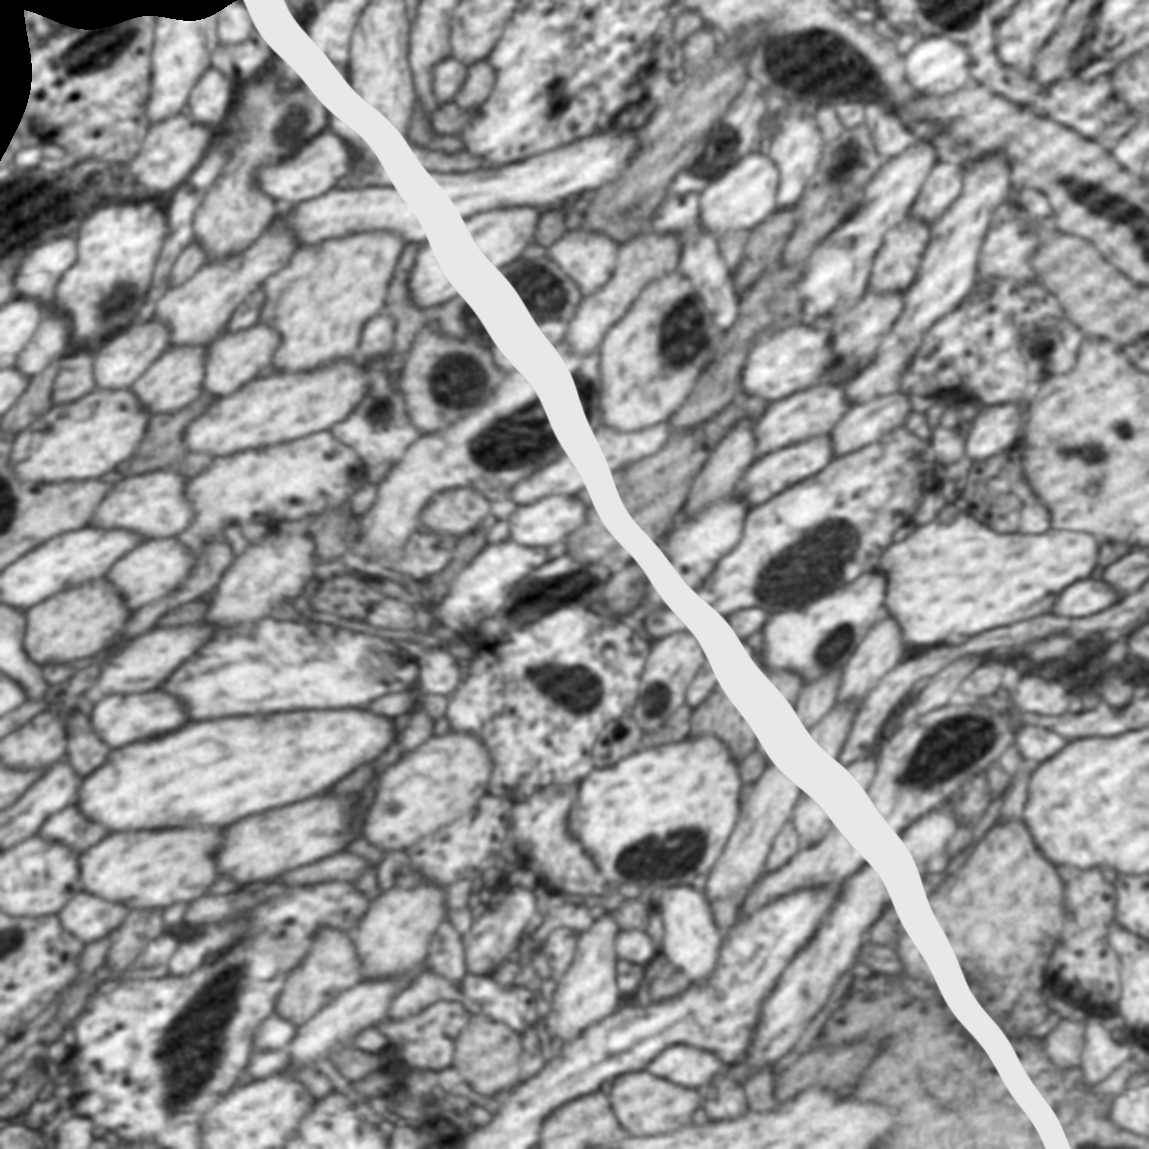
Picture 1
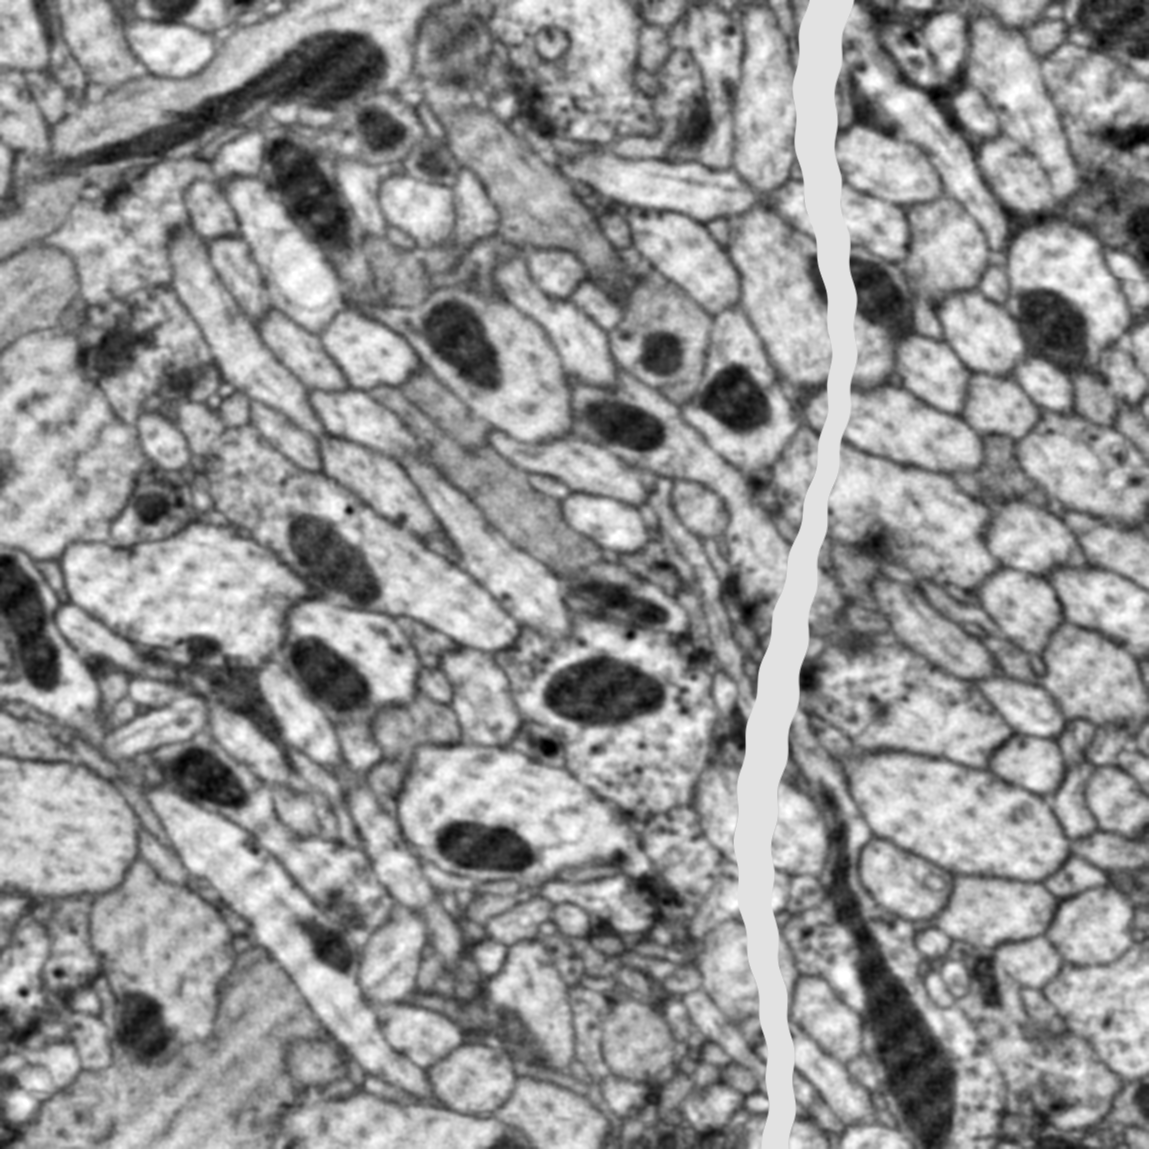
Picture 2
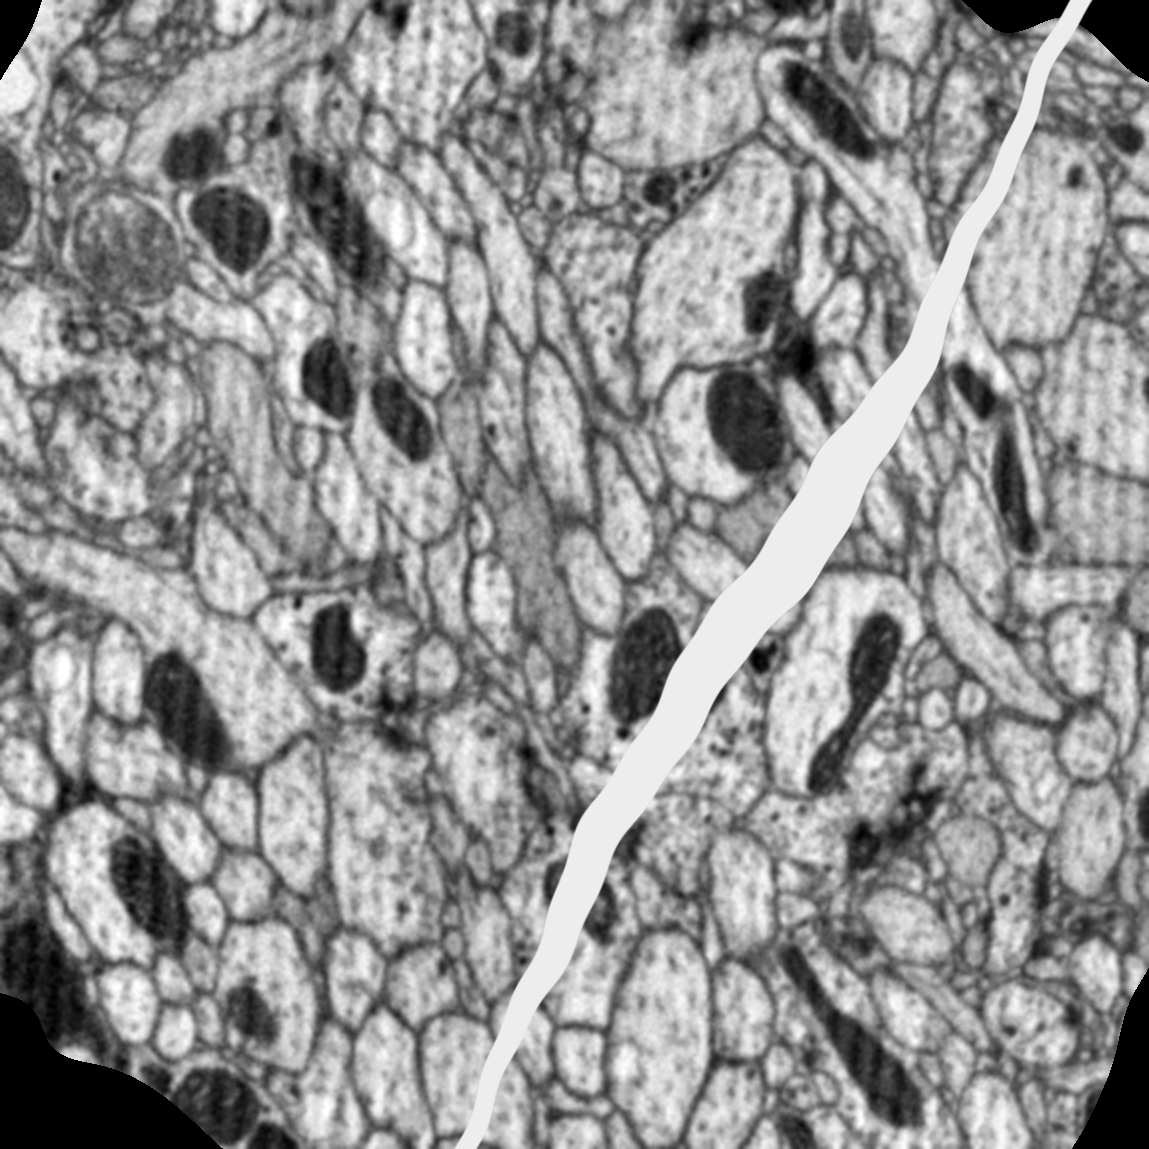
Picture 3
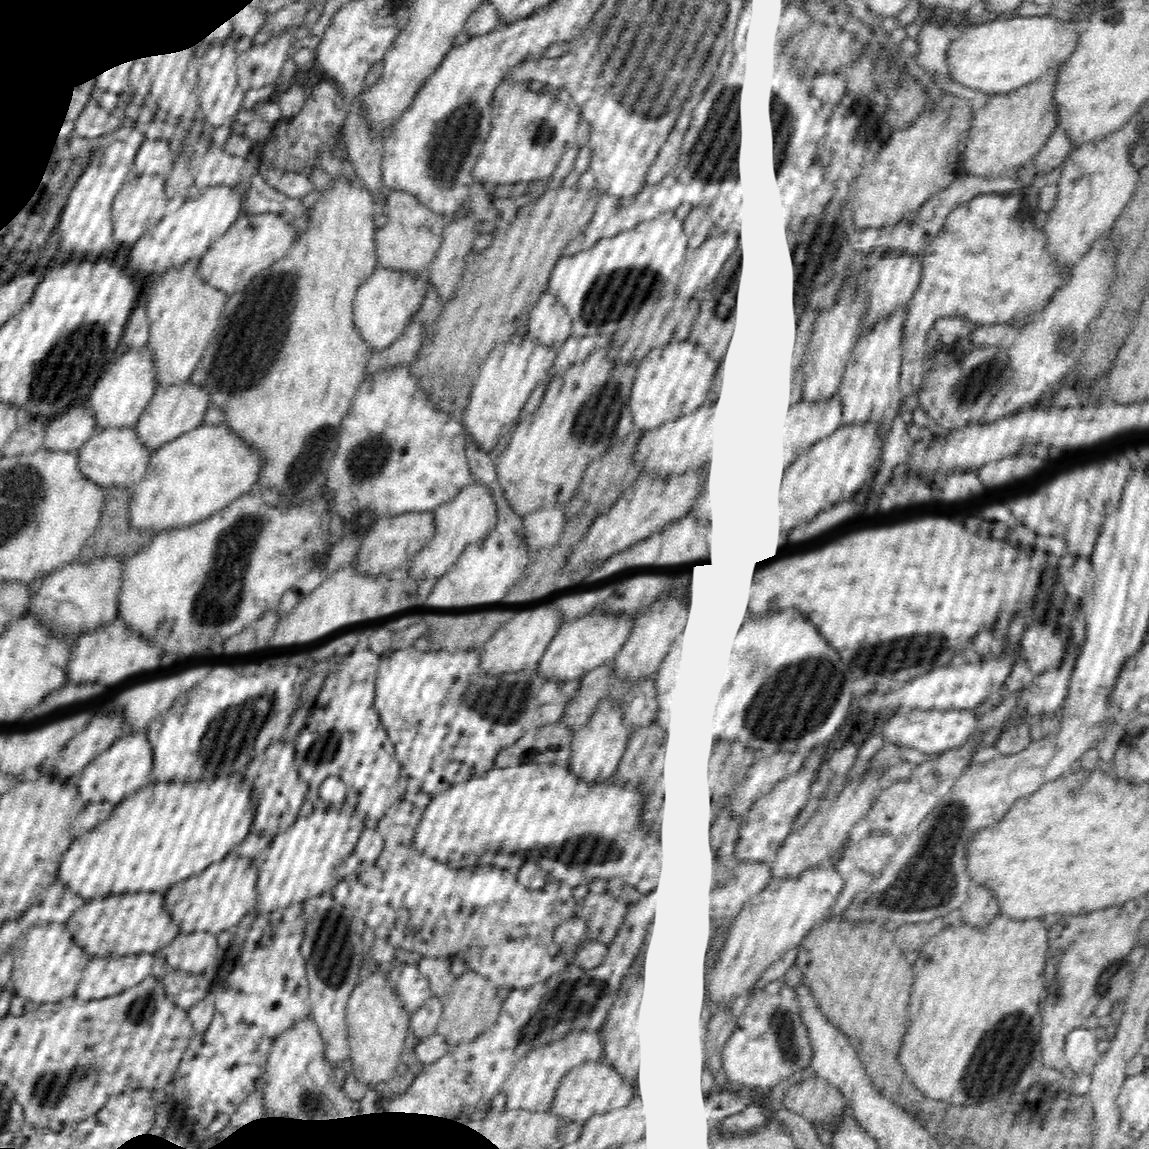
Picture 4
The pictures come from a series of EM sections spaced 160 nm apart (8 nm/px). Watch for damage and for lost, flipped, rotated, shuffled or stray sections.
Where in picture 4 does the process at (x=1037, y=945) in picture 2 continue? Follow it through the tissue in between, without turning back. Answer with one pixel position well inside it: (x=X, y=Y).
(x=102, y=977)

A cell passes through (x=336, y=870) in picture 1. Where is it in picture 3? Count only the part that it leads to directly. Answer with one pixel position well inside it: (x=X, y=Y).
(x=792, y=909)

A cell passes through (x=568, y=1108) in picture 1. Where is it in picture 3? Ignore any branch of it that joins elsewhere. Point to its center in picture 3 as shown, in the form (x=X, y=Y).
(x=1091, y=834)

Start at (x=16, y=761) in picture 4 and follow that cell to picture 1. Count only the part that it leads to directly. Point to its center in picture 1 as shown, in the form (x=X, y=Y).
(x=76, y=623)

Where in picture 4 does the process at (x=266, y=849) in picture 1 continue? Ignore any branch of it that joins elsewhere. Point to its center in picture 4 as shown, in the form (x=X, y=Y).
(x=216, y=900)

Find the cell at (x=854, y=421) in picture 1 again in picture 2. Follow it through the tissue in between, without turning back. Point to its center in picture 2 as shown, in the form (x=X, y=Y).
(x=298, y=446)

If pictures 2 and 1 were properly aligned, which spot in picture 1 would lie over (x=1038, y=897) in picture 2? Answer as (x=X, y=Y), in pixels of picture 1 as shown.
(x=80, y=865)

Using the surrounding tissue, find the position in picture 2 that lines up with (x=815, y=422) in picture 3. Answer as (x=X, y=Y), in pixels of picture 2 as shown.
(x=318, y=756)

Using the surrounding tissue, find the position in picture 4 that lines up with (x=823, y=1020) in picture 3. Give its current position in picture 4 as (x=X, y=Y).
(x=262, y=962)

